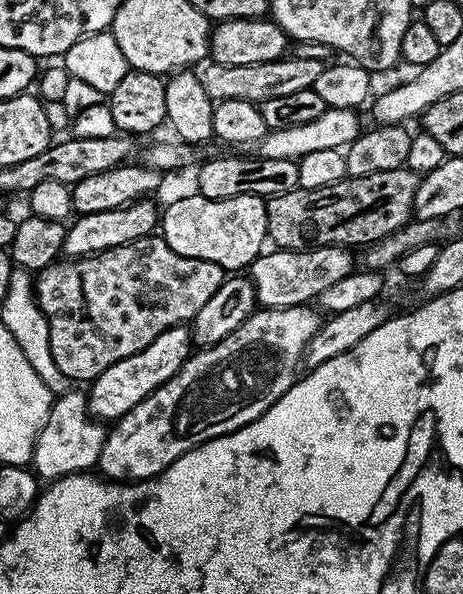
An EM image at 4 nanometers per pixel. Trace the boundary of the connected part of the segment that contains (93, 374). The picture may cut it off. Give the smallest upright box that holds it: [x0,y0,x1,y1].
[35,237,227,381]

